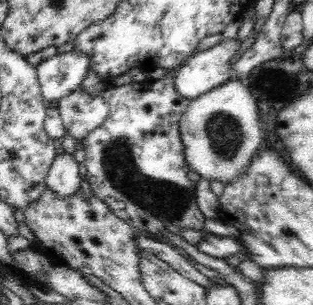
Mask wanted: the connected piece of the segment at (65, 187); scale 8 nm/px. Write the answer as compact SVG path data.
M65 148L58 149L47 174L46 186L62 199L62 197L74 195L76 189L80 189L80 182L78 161L72 152L66 151Z

